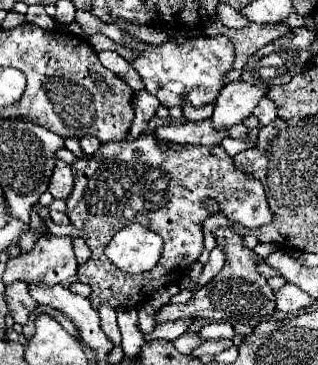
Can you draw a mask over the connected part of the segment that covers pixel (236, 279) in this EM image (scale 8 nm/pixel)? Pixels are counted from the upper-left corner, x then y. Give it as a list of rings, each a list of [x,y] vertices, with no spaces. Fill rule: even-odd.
[[[230,226],[218,228],[214,232],[214,236],[216,236],[216,246],[220,250],[224,250],[224,254],[226,254],[224,268],[206,286],[202,286],[198,292],[194,292],[194,298],[188,304],[166,304],[166,306],[162,306],[154,314],[156,324],[178,320],[178,318],[198,318],[200,316],[200,318],[214,320],[214,322],[230,322],[230,324],[240,322],[240,324],[256,326],[266,316],[272,316],[276,312],[274,292],[268,286],[266,278],[256,272],[258,256],[254,254],[254,250],[248,250],[242,244],[242,236]]]

